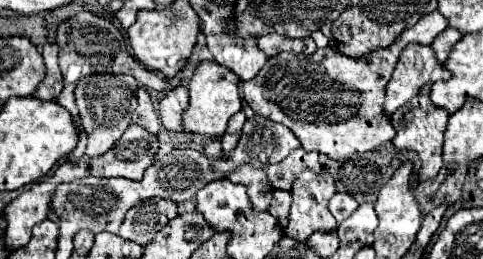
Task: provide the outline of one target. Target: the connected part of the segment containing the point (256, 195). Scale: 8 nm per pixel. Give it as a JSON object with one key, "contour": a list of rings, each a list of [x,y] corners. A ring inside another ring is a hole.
{"contour":[[[241,167],[229,173],[227,177],[233,183],[245,183],[249,199],[253,201],[253,208],[257,211],[268,210],[273,196],[273,187],[263,169],[253,169],[253,167]]]}

